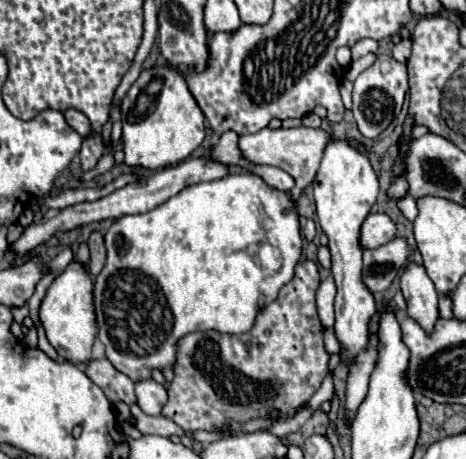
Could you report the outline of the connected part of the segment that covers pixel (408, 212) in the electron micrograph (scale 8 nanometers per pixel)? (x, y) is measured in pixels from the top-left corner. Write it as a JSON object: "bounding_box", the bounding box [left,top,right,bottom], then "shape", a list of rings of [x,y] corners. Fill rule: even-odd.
{"bounding_box":[398,197,418,221],"shape":[[[406,197],[406,199],[400,199],[398,201],[398,207],[402,209],[402,213],[412,221],[414,217],[416,217],[416,213],[418,213],[418,209],[416,209],[416,201],[412,199],[412,197]]]}

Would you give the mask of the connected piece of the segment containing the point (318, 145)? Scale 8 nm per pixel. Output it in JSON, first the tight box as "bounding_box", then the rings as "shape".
{"bounding_box":[238,127,328,201],"shape":[[[296,127],[296,129],[260,129],[260,133],[250,133],[250,135],[240,135],[238,139],[238,149],[244,159],[248,159],[254,165],[272,165],[280,167],[286,173],[290,173],[296,179],[294,191],[290,191],[292,199],[296,201],[306,185],[314,181],[314,175],[318,171],[322,153],[328,145],[328,133],[322,129],[308,129],[308,127]]]}

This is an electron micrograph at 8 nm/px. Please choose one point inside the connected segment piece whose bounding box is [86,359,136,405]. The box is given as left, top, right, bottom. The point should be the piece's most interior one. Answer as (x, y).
(117, 387)

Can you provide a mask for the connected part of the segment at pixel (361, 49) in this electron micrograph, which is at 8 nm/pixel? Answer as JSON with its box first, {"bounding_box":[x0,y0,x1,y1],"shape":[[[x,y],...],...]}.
{"bounding_box":[351,39,378,61],"shape":[[[362,39],[358,41],[354,47],[351,47],[352,59],[356,61],[358,57],[366,55],[366,53],[378,53],[378,41],[374,39]]]}

